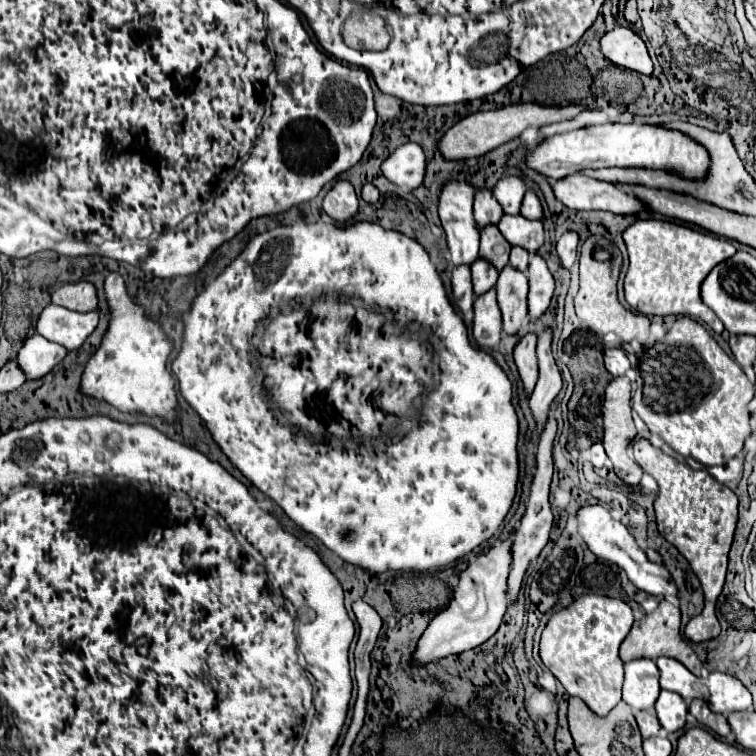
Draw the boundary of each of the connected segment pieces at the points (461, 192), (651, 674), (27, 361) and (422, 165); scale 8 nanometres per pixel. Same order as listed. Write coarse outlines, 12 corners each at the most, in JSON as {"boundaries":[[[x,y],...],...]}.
{"boundaries":[[[450,180],[440,194],[440,220],[454,266],[478,258],[474,188]],[[656,662],[624,664],[622,700],[650,710],[660,694]],[[34,334],[16,362],[26,380],[46,376],[66,348]],[[416,142],[398,146],[380,166],[404,190],[422,184],[426,156]]]}

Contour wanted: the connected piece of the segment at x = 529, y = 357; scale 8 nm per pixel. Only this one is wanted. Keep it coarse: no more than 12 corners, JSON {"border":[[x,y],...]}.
{"border":[[526,334],[514,360],[530,398],[538,382],[536,336]]}

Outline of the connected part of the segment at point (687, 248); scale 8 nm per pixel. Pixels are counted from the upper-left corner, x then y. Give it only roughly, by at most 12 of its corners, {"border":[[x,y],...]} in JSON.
{"border":[[668,220],[624,230],[626,302],[716,334],[700,284],[736,248]]}

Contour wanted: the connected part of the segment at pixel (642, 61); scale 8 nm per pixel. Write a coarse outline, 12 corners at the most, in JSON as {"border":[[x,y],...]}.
{"border":[[616,26],[600,38],[610,62],[648,76],[652,60],[634,30]]}

